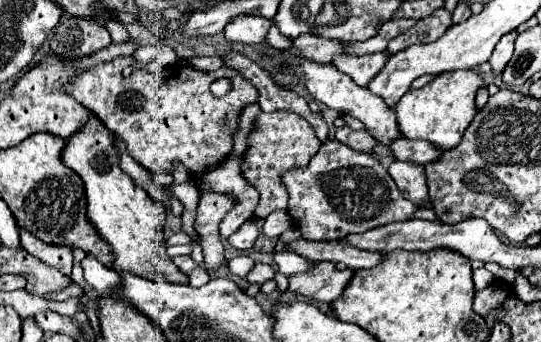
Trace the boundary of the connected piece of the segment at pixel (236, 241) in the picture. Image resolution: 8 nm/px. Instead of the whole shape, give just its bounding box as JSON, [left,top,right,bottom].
[228,219,258,249]

